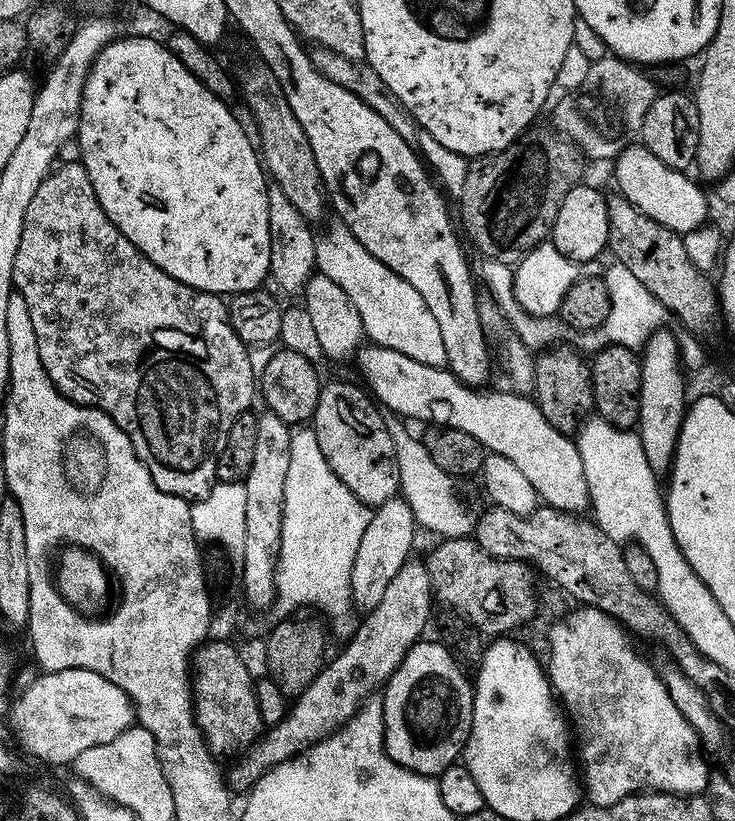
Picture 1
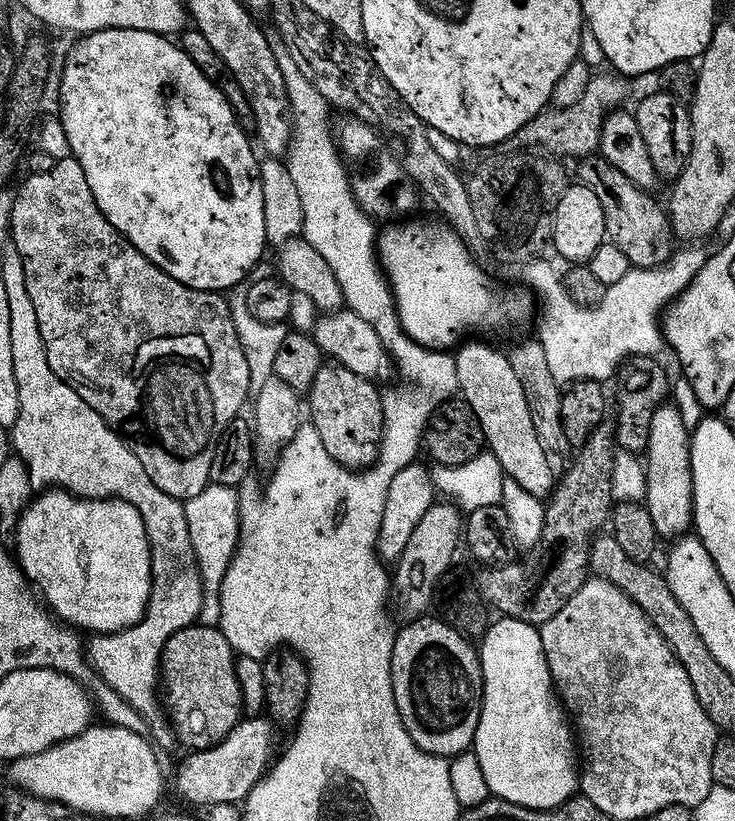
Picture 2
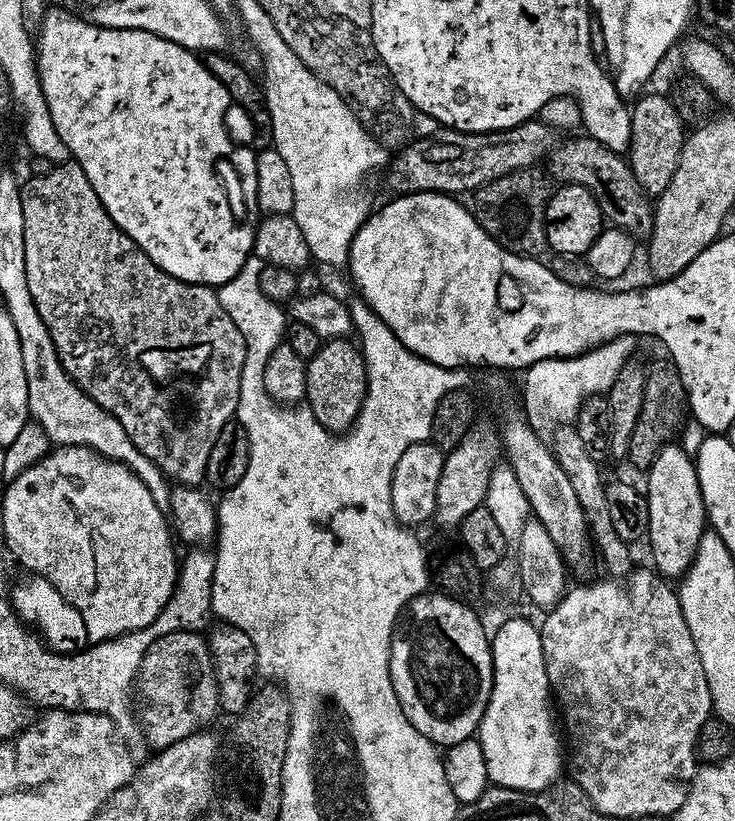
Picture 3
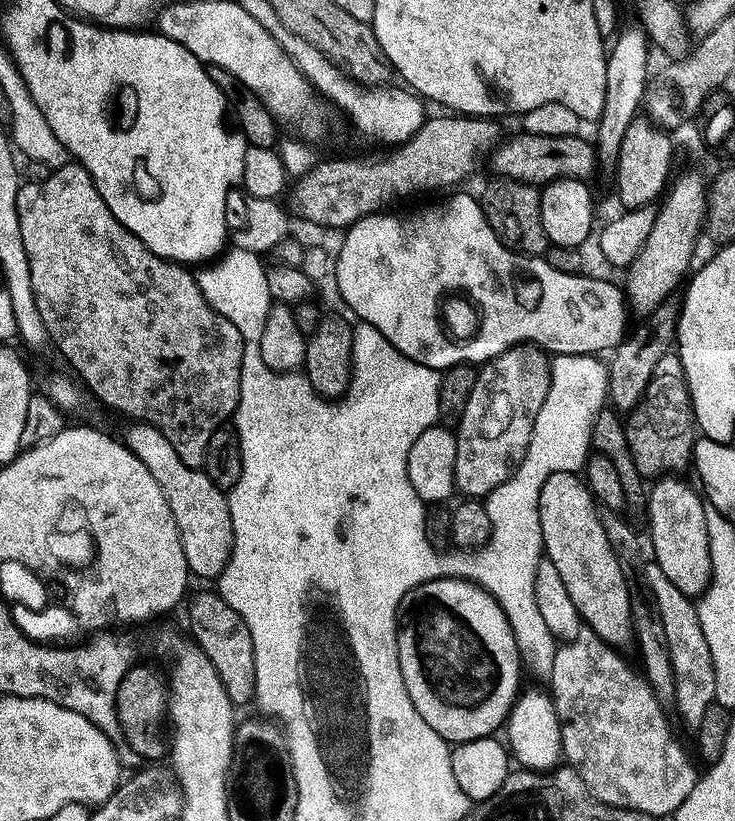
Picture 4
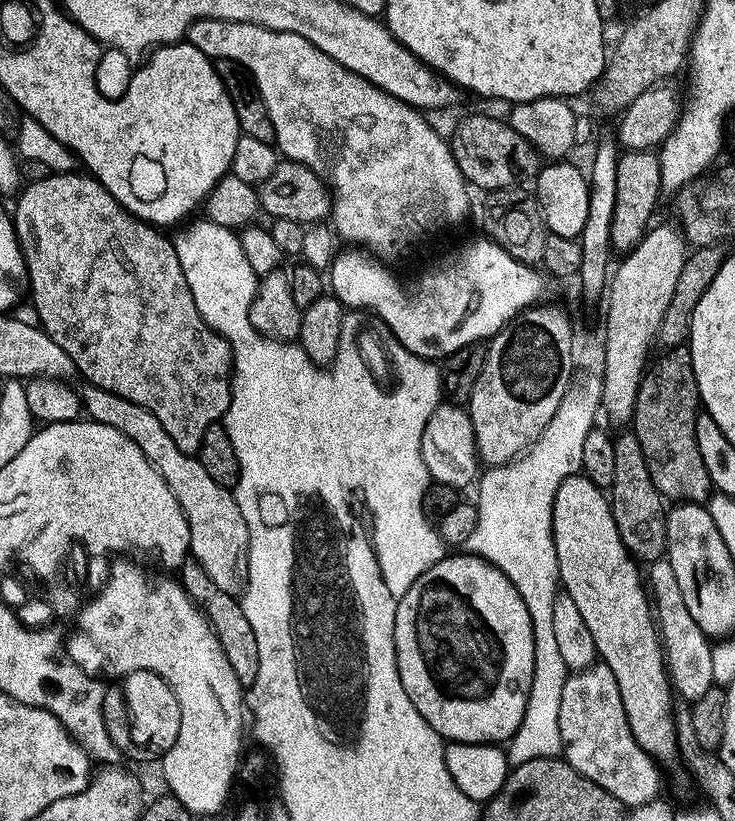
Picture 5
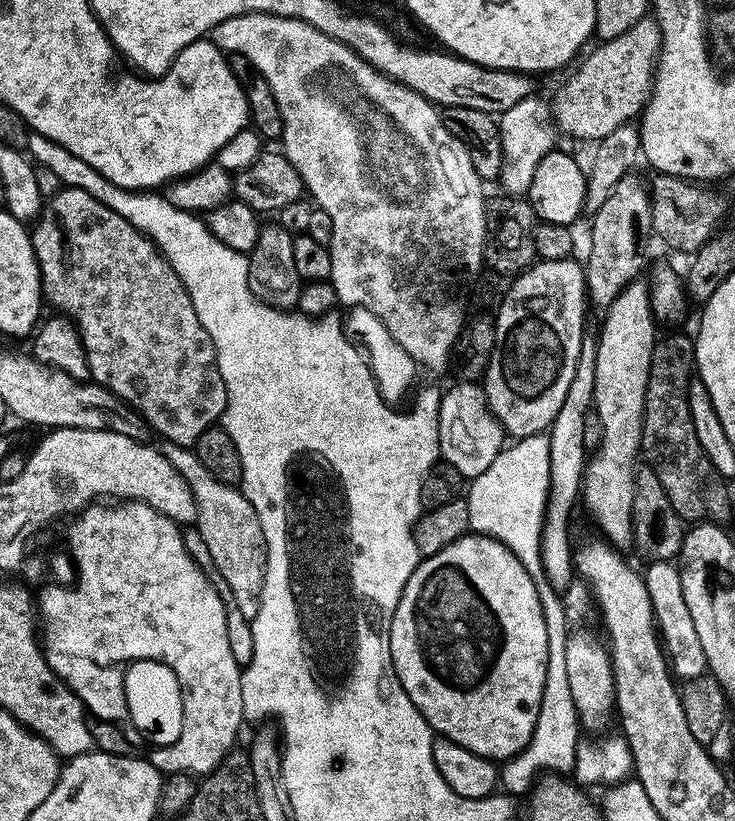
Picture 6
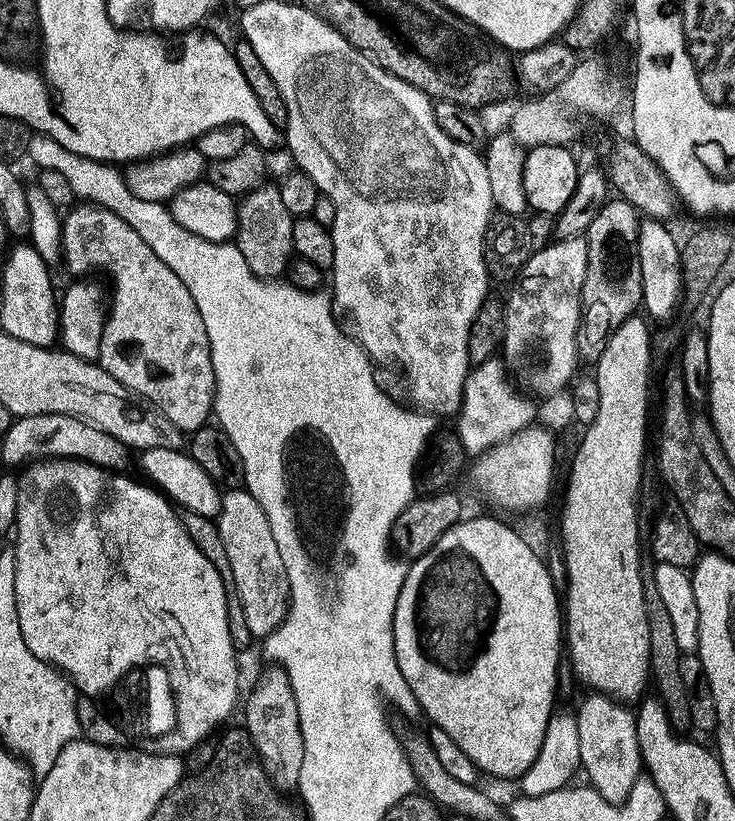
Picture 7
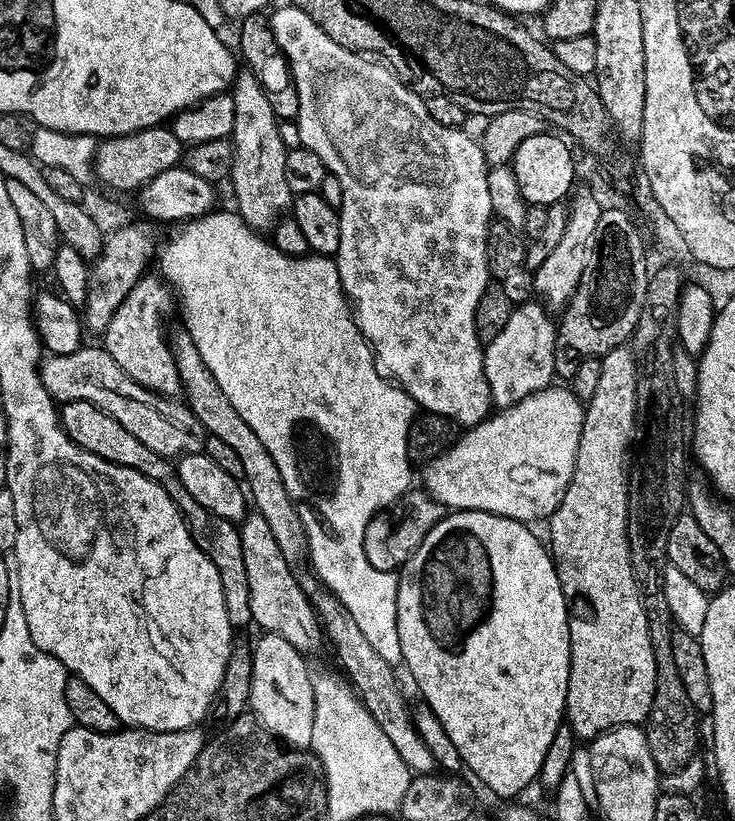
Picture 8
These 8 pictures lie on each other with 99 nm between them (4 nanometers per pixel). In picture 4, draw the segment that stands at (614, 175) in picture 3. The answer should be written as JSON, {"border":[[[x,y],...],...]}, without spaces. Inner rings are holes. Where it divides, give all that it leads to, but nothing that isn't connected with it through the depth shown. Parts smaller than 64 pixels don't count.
{"border":[[[521,131],[520,136],[501,139],[492,149],[490,161],[497,177],[517,180],[523,184],[543,186],[551,180],[574,178],[587,181],[598,169],[598,157],[591,139],[583,140],[580,134],[566,137],[543,136],[538,133]]]}

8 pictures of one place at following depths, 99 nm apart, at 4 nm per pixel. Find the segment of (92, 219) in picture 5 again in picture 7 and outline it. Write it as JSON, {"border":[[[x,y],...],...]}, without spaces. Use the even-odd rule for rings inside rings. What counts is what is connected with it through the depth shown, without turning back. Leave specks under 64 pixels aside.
{"border":[[[80,206],[84,208],[73,207],[68,214],[62,220],[62,250],[63,250],[63,263],[72,276],[84,276],[91,267],[98,270],[102,270],[110,274],[112,278],[112,286],[114,288],[112,292],[112,302],[110,298],[110,311],[107,313],[107,320],[105,322],[105,332],[102,334],[100,356],[98,363],[100,367],[115,378],[117,384],[126,386],[134,394],[138,394],[147,400],[151,407],[157,408],[162,414],[166,414],[166,418],[170,418],[170,422],[174,422],[174,426],[178,426],[181,432],[185,434],[191,434],[197,432],[199,428],[205,427],[209,422],[210,417],[214,412],[214,405],[216,402],[216,379],[214,378],[214,366],[212,365],[212,355],[210,354],[210,346],[206,342],[206,328],[203,326],[202,317],[197,312],[194,298],[191,297],[189,290],[182,284],[182,278],[178,278],[174,270],[170,270],[168,266],[160,258],[158,254],[154,253],[154,250],[150,249],[150,246],[146,242],[142,241],[142,238],[135,233],[134,228],[126,223],[125,220],[120,220],[113,212],[106,211],[105,208],[99,206]],[[196,352],[200,352],[200,368],[196,368]]]}

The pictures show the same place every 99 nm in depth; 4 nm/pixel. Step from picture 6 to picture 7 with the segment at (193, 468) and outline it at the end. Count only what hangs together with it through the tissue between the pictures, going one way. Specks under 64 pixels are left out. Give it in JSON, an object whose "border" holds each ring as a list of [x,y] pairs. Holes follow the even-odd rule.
{"border":[[[228,490],[223,493],[220,515],[215,517],[215,522],[218,534],[222,538],[222,546],[226,546],[230,574],[234,574],[231,587],[234,589],[234,595],[242,602],[242,614],[246,618],[246,626],[250,626],[253,638],[265,638],[283,623],[289,610],[286,566],[282,562],[282,554],[278,554],[278,542],[274,540],[270,518],[266,518],[266,510],[262,510],[262,506],[258,506],[256,499],[246,490]]]}

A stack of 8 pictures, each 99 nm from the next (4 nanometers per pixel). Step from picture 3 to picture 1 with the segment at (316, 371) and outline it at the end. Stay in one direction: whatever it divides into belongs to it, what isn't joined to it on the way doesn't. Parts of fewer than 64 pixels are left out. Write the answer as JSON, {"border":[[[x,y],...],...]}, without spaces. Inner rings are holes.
{"border":[[[332,380],[329,384],[327,381],[318,394],[318,406],[310,421],[310,430],[318,438],[318,450],[322,450],[322,458],[326,458],[330,470],[348,487],[350,494],[354,494],[364,504],[379,506],[393,499],[400,487],[396,440],[387,422],[380,417],[381,409],[374,403],[373,397],[357,384],[351,384],[348,380]]]}

